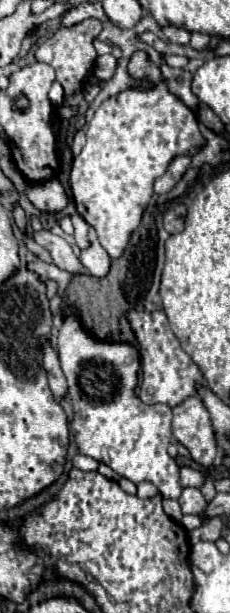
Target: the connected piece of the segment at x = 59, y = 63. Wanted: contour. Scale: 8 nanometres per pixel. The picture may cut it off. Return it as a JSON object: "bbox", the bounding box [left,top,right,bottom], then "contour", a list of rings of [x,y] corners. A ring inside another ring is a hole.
{"bbox":[34,18,102,100],"contour":[[[88,18],[88,20],[82,20],[82,22],[74,24],[74,26],[58,28],[44,44],[40,44],[36,48],[36,54],[34,54],[36,60],[44,62],[44,64],[50,64],[56,70],[56,80],[64,88],[64,100],[68,100],[70,96],[82,92],[82,86],[84,86],[86,78],[90,76],[90,72],[94,68],[94,62],[96,62],[96,56],[98,56],[92,42],[100,34],[100,30],[102,30],[100,20]]]}

